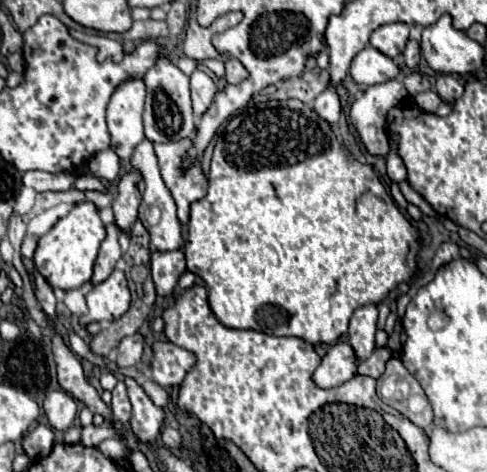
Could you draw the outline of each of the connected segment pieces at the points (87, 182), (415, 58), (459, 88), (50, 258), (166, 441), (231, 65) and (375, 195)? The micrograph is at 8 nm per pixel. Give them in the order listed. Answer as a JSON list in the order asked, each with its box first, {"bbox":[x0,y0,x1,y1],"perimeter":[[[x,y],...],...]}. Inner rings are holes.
[{"bbox":[75,175,107,191],"perimeter":[[[77,175],[77,177],[75,177],[75,187],[81,189],[81,191],[87,191],[87,189],[107,191],[107,189],[103,187],[103,183],[101,183],[95,175]]]},{"bbox":[403,39,421,69],"perimeter":[[[411,39],[403,51],[403,57],[405,57],[405,65],[415,69],[419,65],[419,59],[421,59],[421,47],[419,47],[419,41]]]},{"bbox":[435,74,463,101],"perimeter":[[[440,74],[435,83],[435,91],[443,101],[457,101],[463,95],[463,84],[460,83],[455,75]]]},{"bbox":[33,201,105,291],"perimeter":[[[89,201],[77,203],[67,217],[59,219],[57,225],[39,239],[33,263],[39,269],[39,273],[49,281],[51,287],[59,287],[63,291],[81,287],[93,275],[93,265],[103,239],[105,225],[99,217],[99,209]]]},{"bbox":[161,427,181,449],"perimeter":[[[163,427],[163,431],[161,431],[161,441],[163,441],[163,445],[175,449],[175,447],[181,443],[181,435],[179,435],[179,431],[175,431],[175,429],[171,429],[171,427]]]},{"bbox":[223,55,247,85],"perimeter":[[[223,55],[223,61],[225,61],[225,69],[227,69],[225,79],[229,85],[237,85],[247,77],[247,69],[241,65],[241,61],[237,61],[235,57],[229,57],[229,55]]]},{"bbox":[185,99,419,345],"perimeter":[[[297,99],[249,103],[227,123],[213,151],[213,161],[209,171],[209,191],[201,201],[195,201],[191,205],[189,235],[185,243],[187,271],[199,275],[205,281],[205,287],[209,291],[209,307],[225,327],[251,329],[275,337],[299,337],[313,345],[317,343],[333,345],[341,335],[347,333],[349,319],[355,309],[367,304],[379,305],[383,297],[389,295],[391,289],[395,289],[403,281],[409,281],[415,271],[417,251],[419,251],[417,231],[403,217],[395,201],[387,195],[375,171],[369,165],[351,161],[347,157],[347,151],[341,147],[335,133],[331,131],[331,127],[311,107],[307,107]]]}]

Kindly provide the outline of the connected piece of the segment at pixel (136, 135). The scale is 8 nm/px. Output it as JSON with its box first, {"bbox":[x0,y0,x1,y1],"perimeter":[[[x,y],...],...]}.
{"bbox":[107,79,145,163],"perimeter":[[[127,79],[111,95],[111,101],[107,107],[111,149],[119,155],[123,163],[129,161],[133,147],[145,139],[143,107],[145,107],[143,79]]]}

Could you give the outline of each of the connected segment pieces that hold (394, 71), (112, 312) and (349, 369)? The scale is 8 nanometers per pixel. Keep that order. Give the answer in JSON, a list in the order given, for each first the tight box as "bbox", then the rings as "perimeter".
[{"bbox":[349,45,399,85],"perimeter":[[[367,45],[363,51],[357,53],[357,57],[351,63],[349,69],[351,77],[359,85],[377,85],[377,83],[387,83],[391,79],[399,77],[399,67],[395,61],[375,47]]]},{"bbox":[81,271,131,325],"perimeter":[[[113,271],[113,275],[91,287],[91,291],[87,293],[87,315],[81,317],[81,323],[87,325],[91,321],[111,321],[111,319],[119,319],[131,303],[131,293],[129,293],[129,285],[127,285],[127,277],[123,271]]]},{"bbox":[313,341,359,389],"perimeter":[[[341,341],[341,343],[329,347],[321,365],[313,373],[313,381],[323,389],[339,387],[357,375],[357,365],[359,365],[359,359],[355,359],[353,347],[345,341]]]}]

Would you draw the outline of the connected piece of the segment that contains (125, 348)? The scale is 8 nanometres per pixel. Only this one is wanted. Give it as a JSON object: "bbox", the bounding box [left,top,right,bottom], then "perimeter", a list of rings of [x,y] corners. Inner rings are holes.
{"bbox":[117,333,143,367],"perimeter":[[[139,333],[125,337],[119,343],[119,355],[117,355],[117,365],[119,367],[133,367],[141,361],[141,353],[143,353],[143,337]]]}

